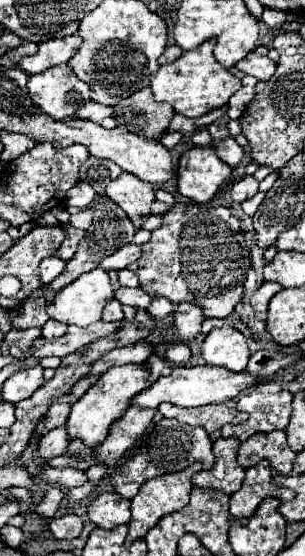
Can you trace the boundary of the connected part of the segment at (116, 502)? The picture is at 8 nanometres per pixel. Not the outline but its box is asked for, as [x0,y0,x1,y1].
[88,492,130,530]

